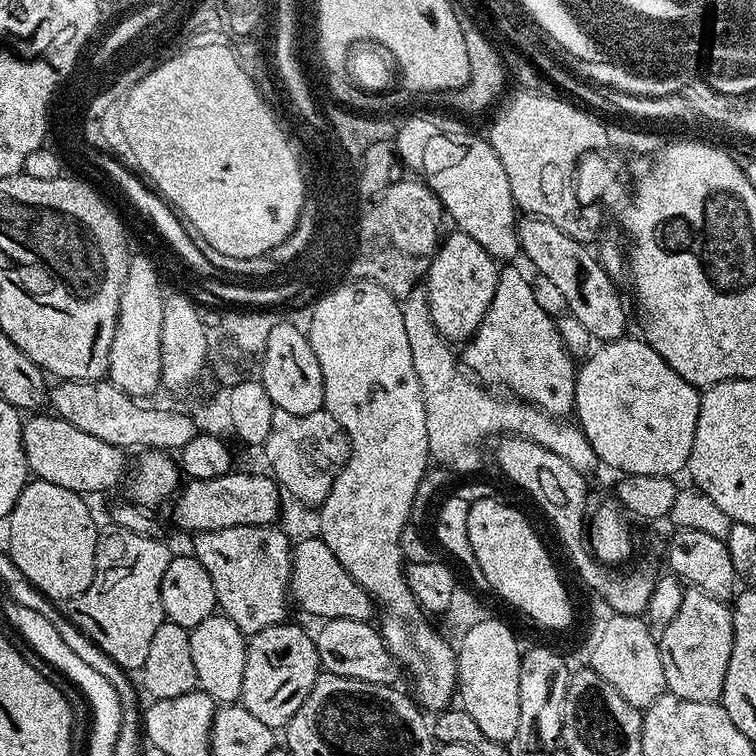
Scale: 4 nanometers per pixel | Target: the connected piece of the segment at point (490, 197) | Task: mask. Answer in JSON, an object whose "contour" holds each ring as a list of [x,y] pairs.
{"contour":[[[428,112],[425,116],[412,116],[403,125],[399,125],[394,137],[394,148],[400,151],[404,164],[413,168],[415,175],[419,177],[434,195],[440,200],[440,205],[445,213],[456,223],[455,227],[465,232],[482,250],[486,250],[498,262],[512,262],[515,256],[521,255],[520,239],[516,233],[518,227],[518,209],[514,198],[510,194],[510,181],[506,178],[506,170],[502,170],[502,162],[498,162],[498,154],[489,146],[483,135],[475,136],[472,132],[455,132],[448,128],[452,124],[453,117],[435,116]]]}

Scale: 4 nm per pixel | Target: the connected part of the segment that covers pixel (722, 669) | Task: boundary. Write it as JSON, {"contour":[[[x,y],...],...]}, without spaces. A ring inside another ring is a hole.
{"contour":[[[674,574],[667,575],[655,581],[648,611],[650,626],[657,634],[667,691],[686,701],[717,703],[733,649],[732,611],[725,601],[685,584]]]}

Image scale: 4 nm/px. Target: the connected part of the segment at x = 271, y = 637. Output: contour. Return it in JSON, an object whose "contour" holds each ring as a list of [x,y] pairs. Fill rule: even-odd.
{"contour":[[[285,622],[261,632],[251,633],[246,640],[246,671],[242,674],[239,703],[266,726],[283,729],[306,702],[316,677],[321,675],[316,641],[304,628]]]}

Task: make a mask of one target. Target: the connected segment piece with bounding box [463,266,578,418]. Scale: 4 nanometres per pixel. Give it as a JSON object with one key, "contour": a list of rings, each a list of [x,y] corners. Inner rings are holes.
{"contour":[[[516,266],[500,268],[494,302],[471,340],[463,345],[463,367],[481,385],[505,388],[500,390],[548,416],[567,417],[576,406],[577,361],[564,345],[557,321],[540,305],[531,282],[512,267]]]}

